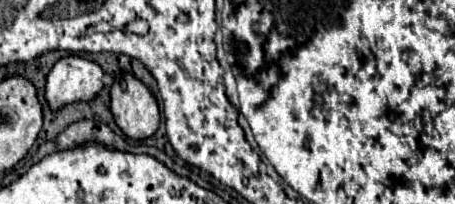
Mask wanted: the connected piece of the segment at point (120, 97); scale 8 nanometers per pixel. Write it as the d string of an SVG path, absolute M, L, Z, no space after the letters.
M119 73L111 85L111 111L117 125L133 139L151 137L159 127L159 105L151 89L133 73Z

